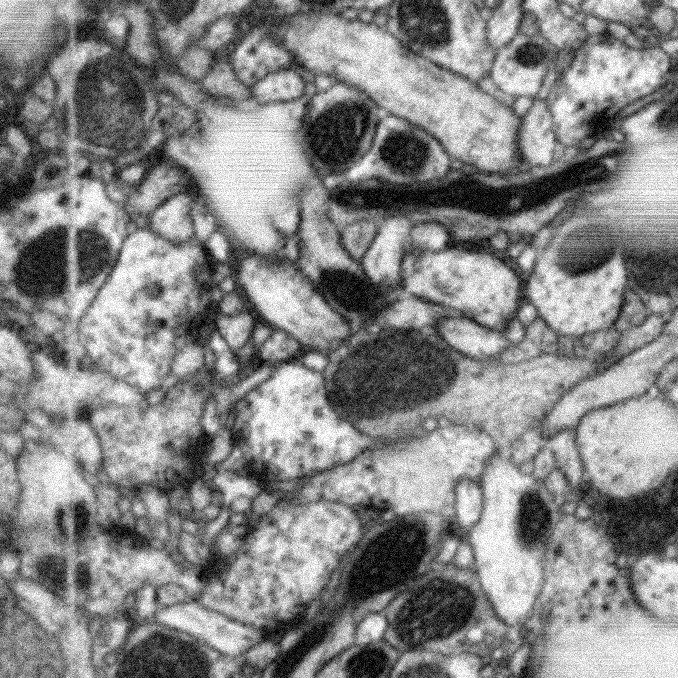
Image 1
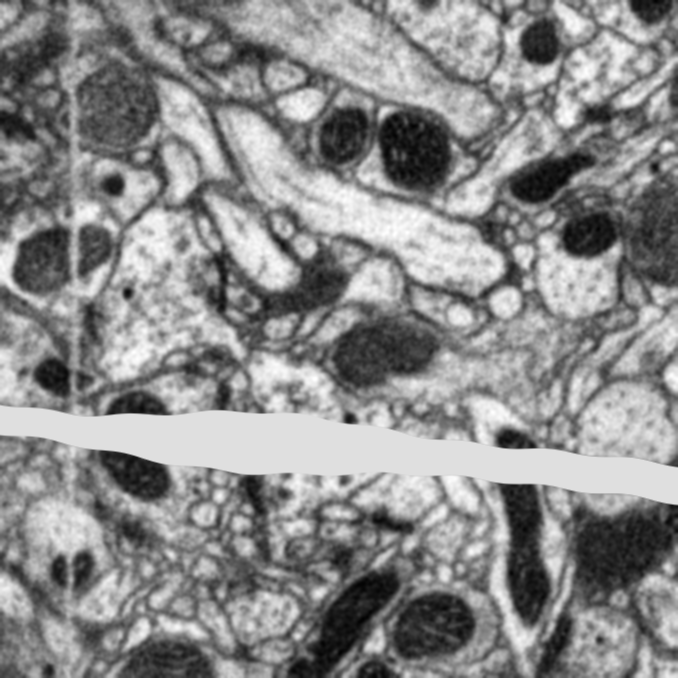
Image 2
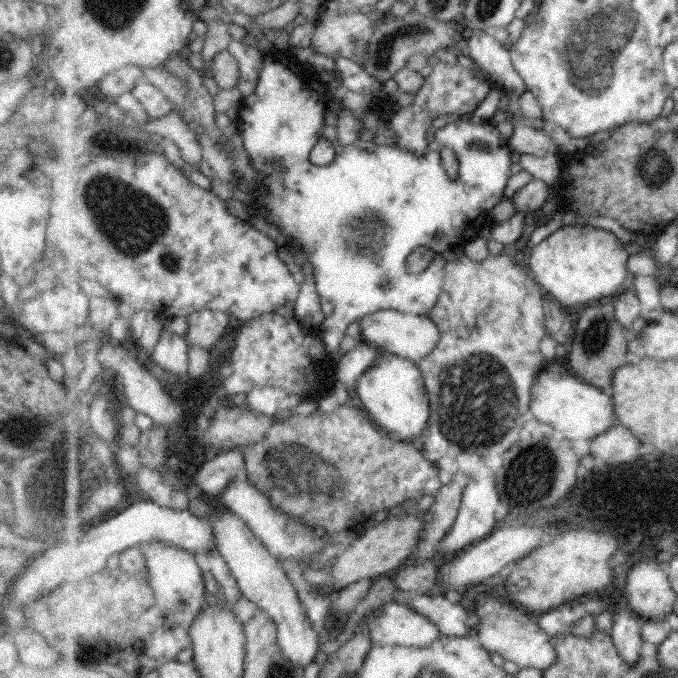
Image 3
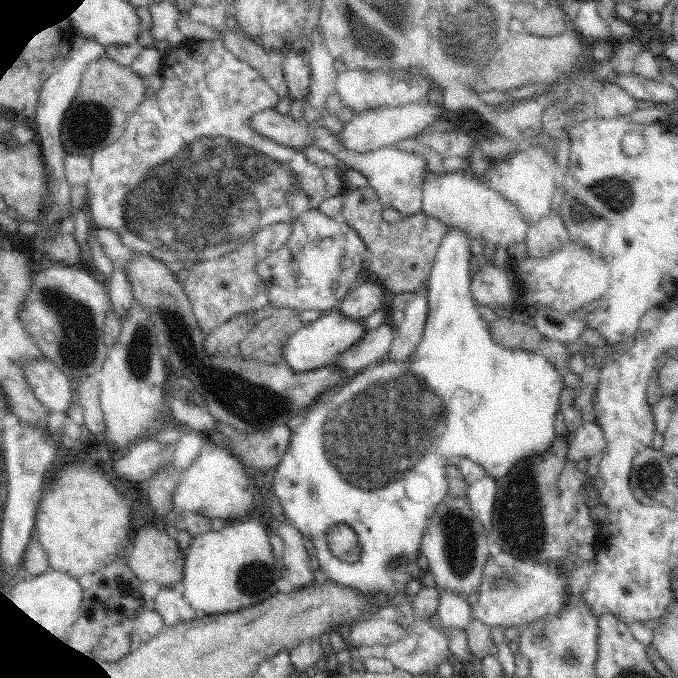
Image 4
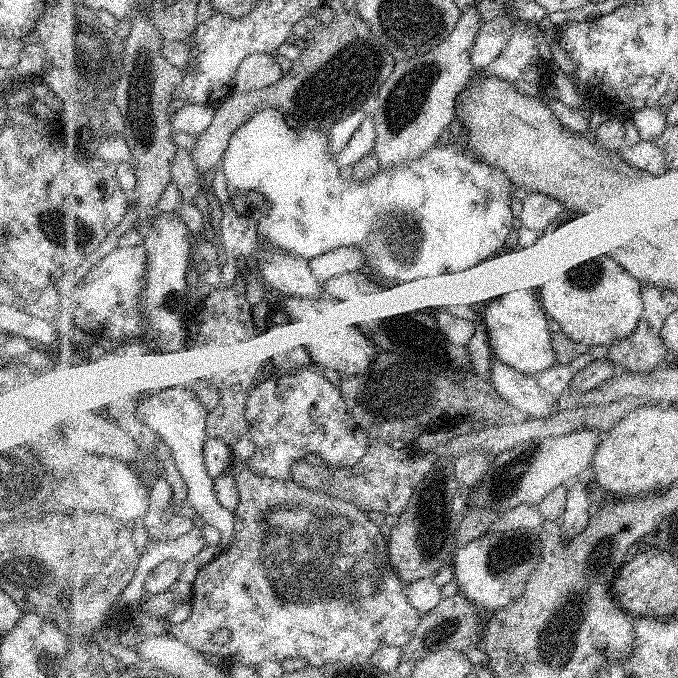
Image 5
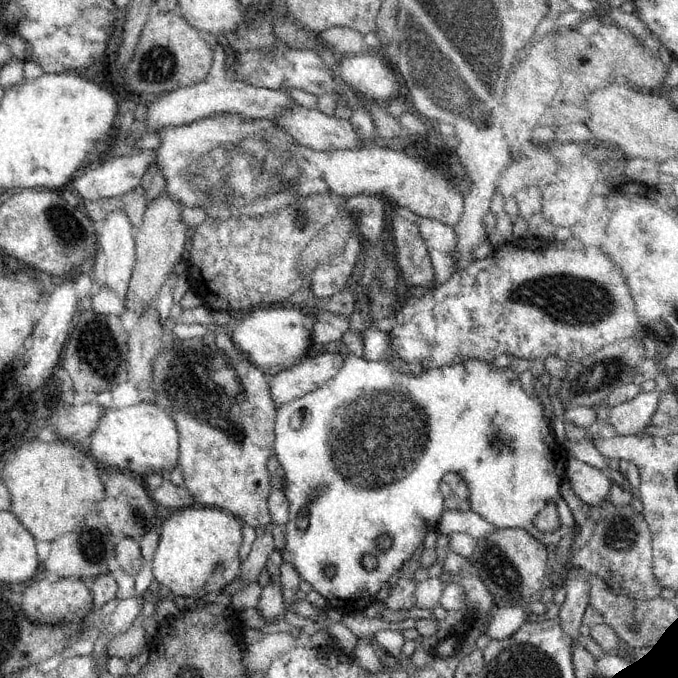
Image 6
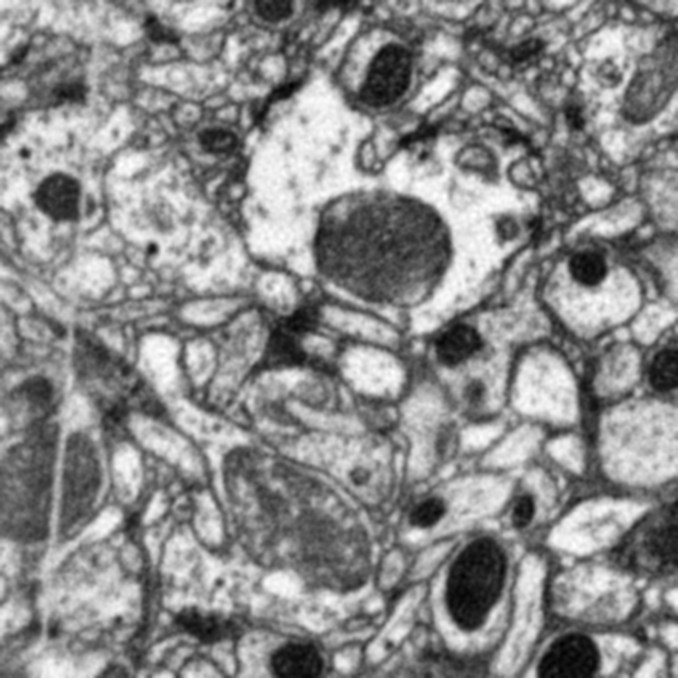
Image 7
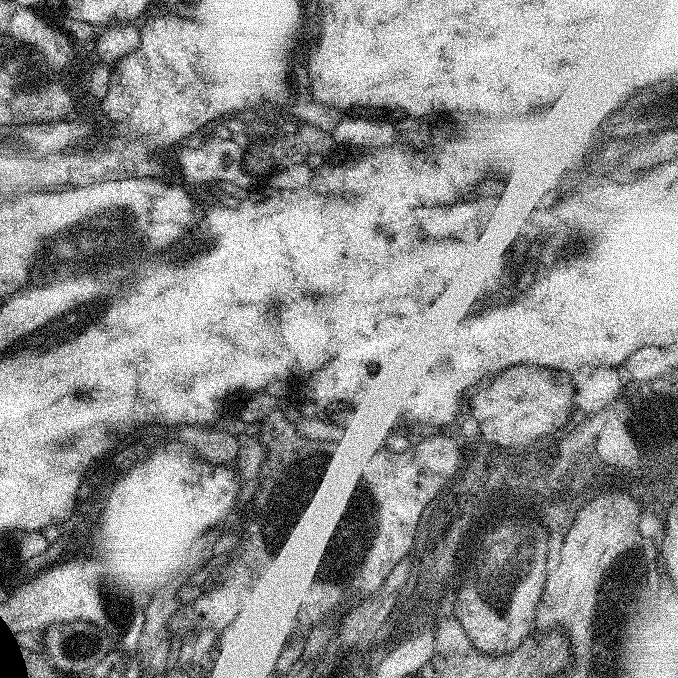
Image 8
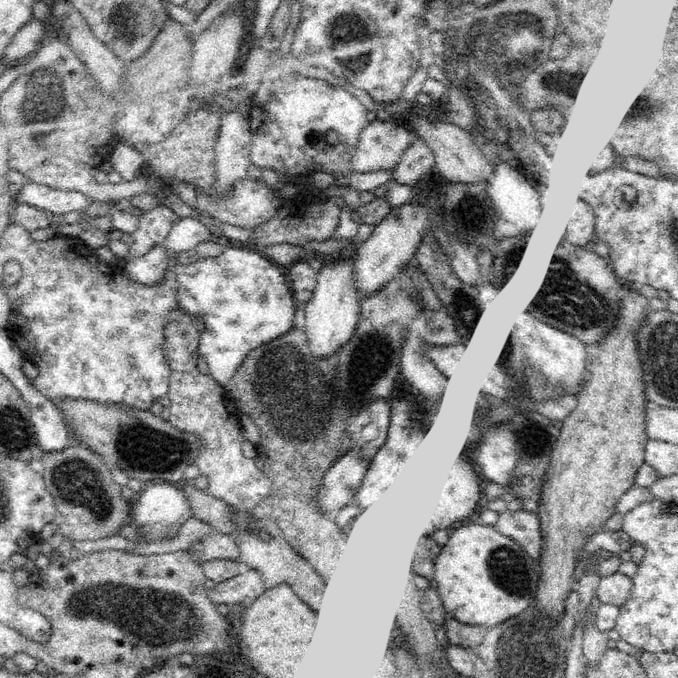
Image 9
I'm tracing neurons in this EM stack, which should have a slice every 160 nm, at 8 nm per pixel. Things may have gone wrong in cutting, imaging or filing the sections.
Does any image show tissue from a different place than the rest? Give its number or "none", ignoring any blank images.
8

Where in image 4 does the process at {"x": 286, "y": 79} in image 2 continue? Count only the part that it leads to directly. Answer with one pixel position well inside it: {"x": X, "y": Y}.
{"x": 587, "y": 441}

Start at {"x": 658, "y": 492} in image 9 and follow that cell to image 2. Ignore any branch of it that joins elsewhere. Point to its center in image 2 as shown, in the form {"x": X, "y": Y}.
{"x": 537, "y": 137}

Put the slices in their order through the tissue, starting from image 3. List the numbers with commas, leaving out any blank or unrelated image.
3, 6, 7, 4, 5, 9, 1, 2

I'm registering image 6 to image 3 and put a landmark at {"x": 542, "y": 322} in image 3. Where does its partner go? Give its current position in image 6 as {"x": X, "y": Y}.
{"x": 193, "y": 481}

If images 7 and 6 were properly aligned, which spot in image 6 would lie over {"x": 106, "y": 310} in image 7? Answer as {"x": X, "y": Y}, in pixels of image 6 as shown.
{"x": 526, "y": 196}

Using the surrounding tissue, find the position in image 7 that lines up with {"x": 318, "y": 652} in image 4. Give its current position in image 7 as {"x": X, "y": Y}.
{"x": 608, "y": 177}

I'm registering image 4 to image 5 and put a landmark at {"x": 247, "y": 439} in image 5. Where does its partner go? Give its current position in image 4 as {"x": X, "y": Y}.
{"x": 333, "y": 209}

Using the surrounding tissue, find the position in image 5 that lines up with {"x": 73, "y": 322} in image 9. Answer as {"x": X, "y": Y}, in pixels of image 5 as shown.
{"x": 279, "y": 593}

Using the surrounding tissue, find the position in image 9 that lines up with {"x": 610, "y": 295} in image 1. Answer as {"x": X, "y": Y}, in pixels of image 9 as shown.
{"x": 478, "y": 607}

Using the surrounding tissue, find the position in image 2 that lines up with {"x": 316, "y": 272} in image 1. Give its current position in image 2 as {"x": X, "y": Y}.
{"x": 317, "y": 263}

